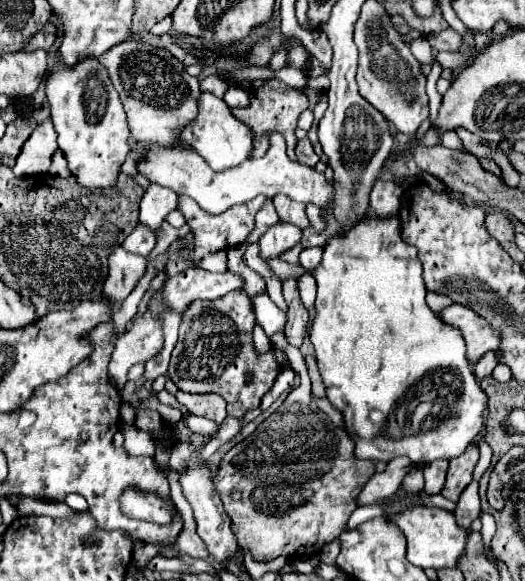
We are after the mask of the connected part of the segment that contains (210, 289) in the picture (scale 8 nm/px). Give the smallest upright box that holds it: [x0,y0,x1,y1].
[163,268,243,314]

